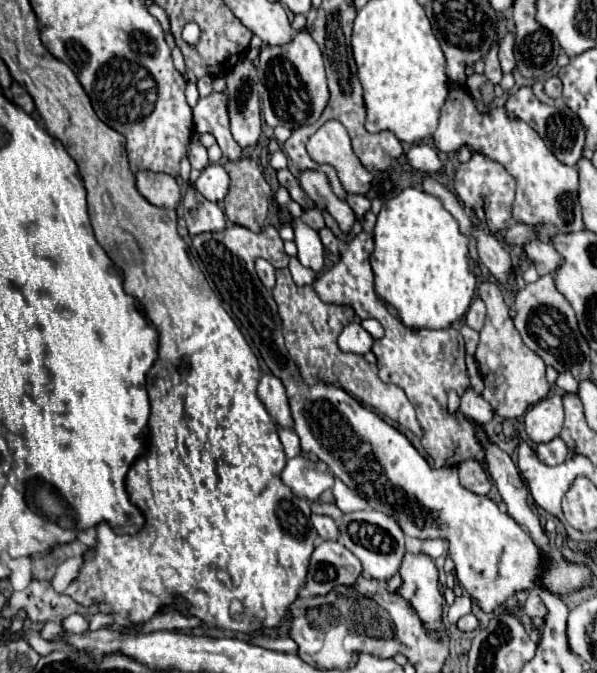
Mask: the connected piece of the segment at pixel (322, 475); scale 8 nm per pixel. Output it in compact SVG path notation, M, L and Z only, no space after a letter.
M302 456L290 458L280 478L298 498L306 498L310 502L318 500L318 496L334 484L334 474L328 472L324 462L310 462Z

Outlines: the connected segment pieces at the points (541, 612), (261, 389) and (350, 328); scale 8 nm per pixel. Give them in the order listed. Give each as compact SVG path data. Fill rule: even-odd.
M532 592L532 594L526 598L524 612L526 612L528 616L532 616L532 618L534 618L534 616L544 618L544 616L546 616L546 608L544 608L544 604L542 604L542 600L540 600L538 592Z
M262 374L258 382L258 396L264 402L270 416L276 420L276 424L290 428L292 426L292 412L288 408L288 398L284 392L282 382L272 374Z
M358 322L348 324L342 330L342 334L338 336L338 348L342 352L348 352L348 354L360 354L360 356L364 356L366 352L370 352L372 342L374 342L372 336Z

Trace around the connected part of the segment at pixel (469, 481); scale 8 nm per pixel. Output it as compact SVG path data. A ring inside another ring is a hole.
M464 460L458 464L458 472L460 472L460 484L464 488L468 488L474 494L488 494L490 490L490 478L486 474L486 470L482 468L482 464L478 460Z

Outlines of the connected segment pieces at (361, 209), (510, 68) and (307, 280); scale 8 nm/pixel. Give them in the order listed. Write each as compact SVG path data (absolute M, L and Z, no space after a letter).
M348 194L346 202L348 202L348 206L354 210L354 214L358 218L362 218L370 210L370 200L366 196L360 196L360 194Z
M508 32L500 44L500 64L502 64L502 72L514 72L516 68L516 60L514 60L514 36Z
M290 258L290 266L288 266L290 274L292 274L292 280L298 284L298 286L306 286L306 284L312 284L316 274L310 270L310 268L304 268L298 258Z

